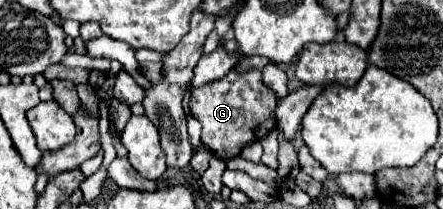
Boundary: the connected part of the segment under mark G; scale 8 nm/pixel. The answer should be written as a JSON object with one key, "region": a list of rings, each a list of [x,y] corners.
{"region":[[[230,69],[222,79],[190,89],[190,111],[202,123],[202,143],[222,161],[240,155],[244,145],[260,141],[276,127],[276,97],[262,83],[260,69]]]}

